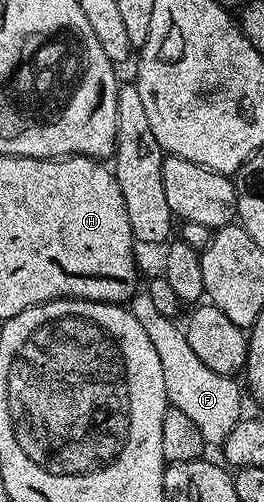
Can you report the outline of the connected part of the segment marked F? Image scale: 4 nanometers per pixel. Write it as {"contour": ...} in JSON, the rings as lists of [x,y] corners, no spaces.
{"contour":[[[147,292],[135,294],[130,299],[128,308],[132,312],[132,316],[136,316],[136,320],[140,320],[140,328],[144,328],[144,332],[148,332],[148,340],[152,340],[152,348],[156,348],[156,356],[160,356],[160,369],[164,372],[167,403],[173,409],[185,412],[196,423],[196,428],[200,428],[200,436],[204,436],[206,443],[214,444],[215,442],[215,444],[221,444],[225,442],[226,437],[232,432],[232,428],[236,428],[244,418],[244,413],[242,414],[243,387],[241,385],[238,387],[234,383],[237,381],[233,377],[220,376],[220,372],[212,372],[212,368],[208,368],[208,364],[203,364],[200,356],[196,356],[196,352],[192,352],[191,346],[188,345],[185,329],[179,323],[177,326],[174,323],[175,319],[171,315],[160,312]]]}

